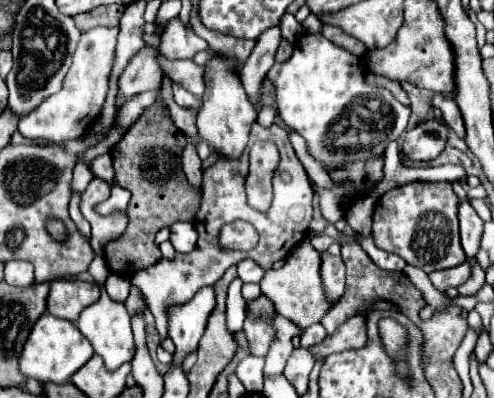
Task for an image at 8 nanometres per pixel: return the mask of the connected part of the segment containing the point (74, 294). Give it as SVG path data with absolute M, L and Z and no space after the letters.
M58 279L50 283L48 293L48 313L66 321L76 323L84 307L100 299L100 289L96 283L78 281L78 279Z

